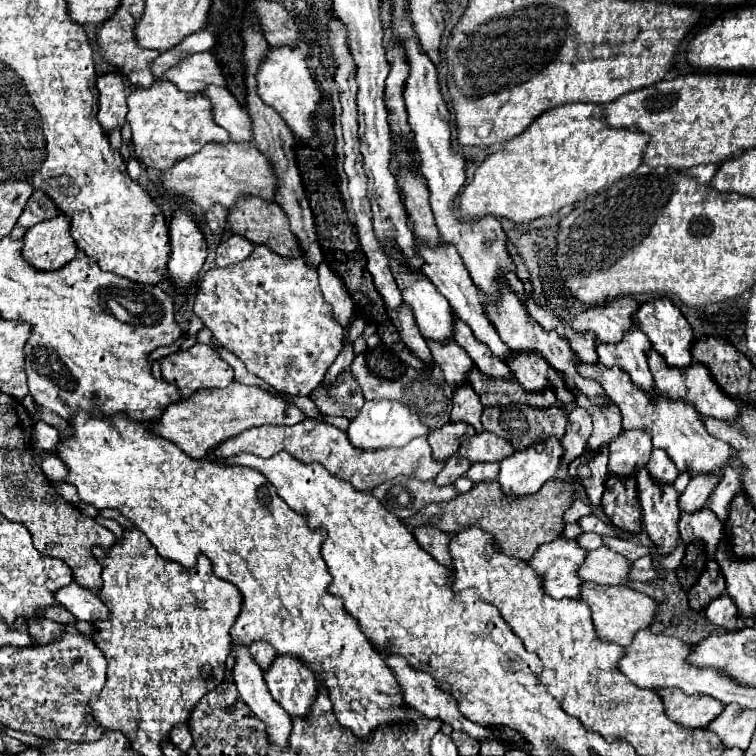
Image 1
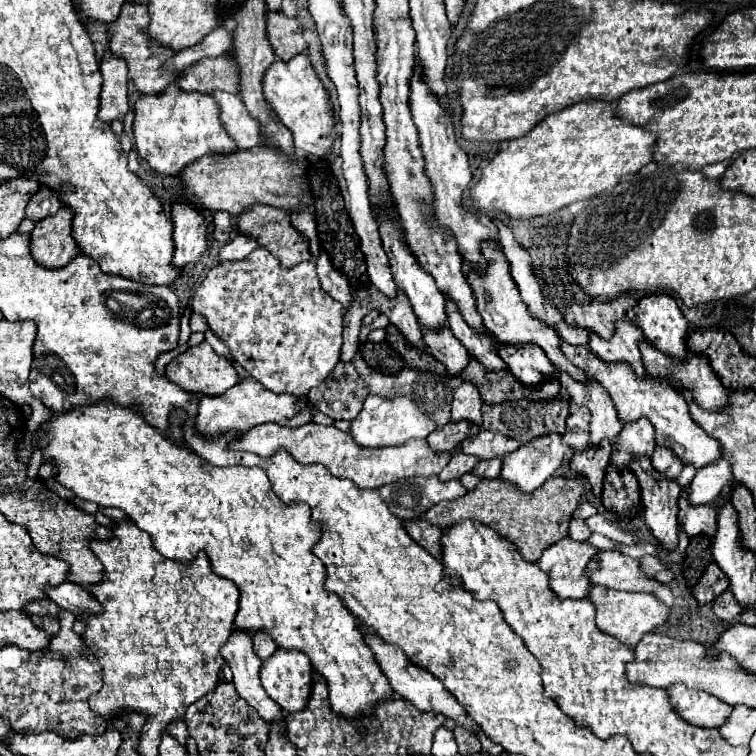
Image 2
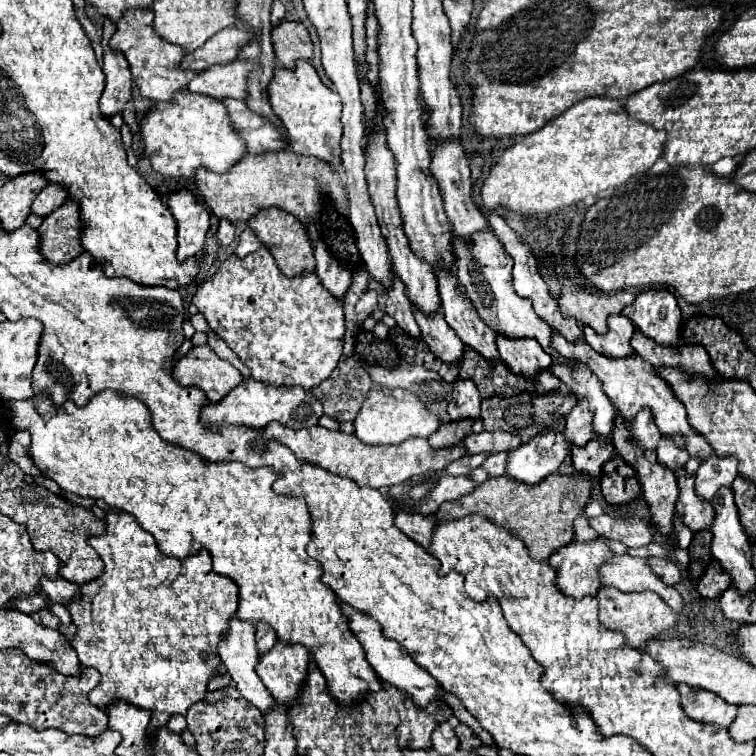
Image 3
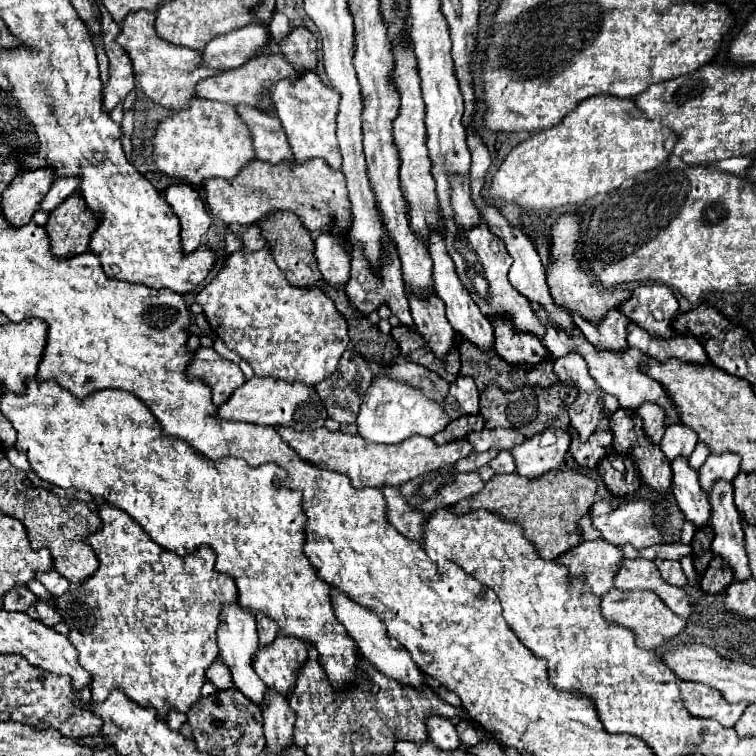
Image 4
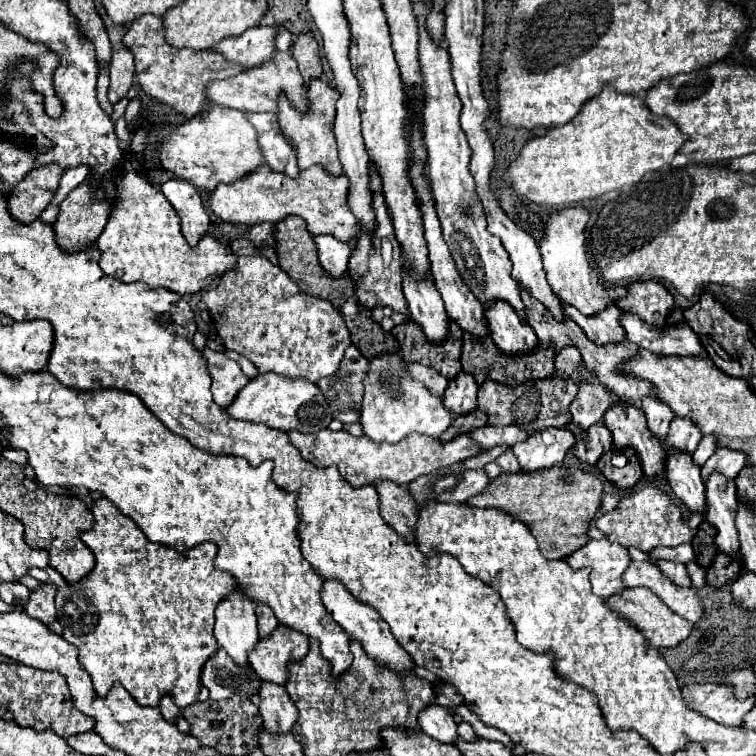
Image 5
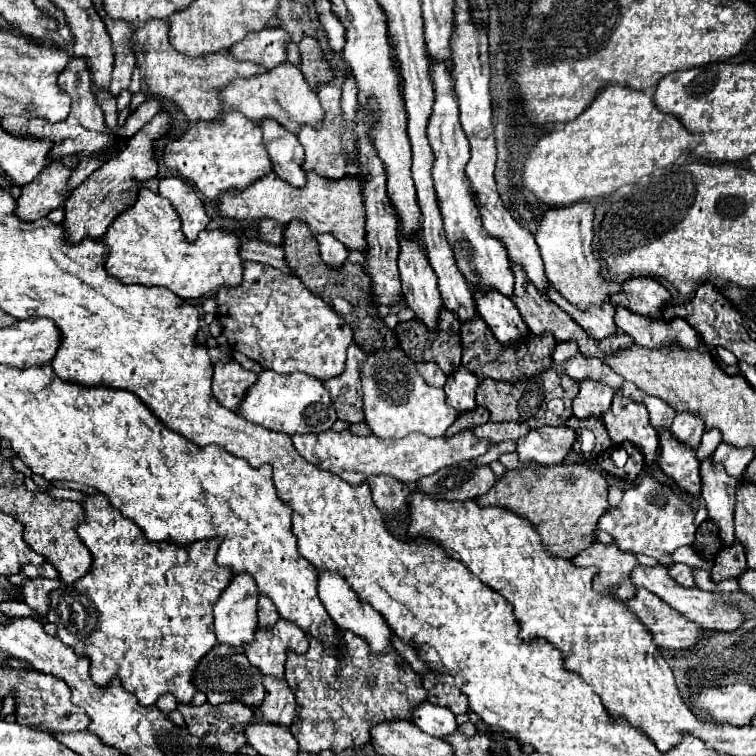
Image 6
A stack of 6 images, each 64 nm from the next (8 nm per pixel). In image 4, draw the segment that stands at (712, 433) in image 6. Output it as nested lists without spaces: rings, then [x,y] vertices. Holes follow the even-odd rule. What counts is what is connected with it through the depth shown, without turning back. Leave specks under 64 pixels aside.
[[[698,442],[696,444],[696,450],[692,452],[692,456],[690,456],[690,466],[694,468],[694,470],[698,470],[702,464],[704,464],[704,460],[710,456],[710,450],[708,450],[708,446],[704,444],[704,442]]]

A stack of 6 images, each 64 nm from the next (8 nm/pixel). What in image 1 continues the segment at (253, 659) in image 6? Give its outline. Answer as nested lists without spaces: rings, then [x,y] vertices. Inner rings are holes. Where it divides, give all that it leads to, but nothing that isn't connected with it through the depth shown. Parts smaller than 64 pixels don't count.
[[[280,654],[268,670],[264,670],[264,682],[272,698],[290,714],[308,714],[316,700],[316,676],[312,670],[292,654]]]

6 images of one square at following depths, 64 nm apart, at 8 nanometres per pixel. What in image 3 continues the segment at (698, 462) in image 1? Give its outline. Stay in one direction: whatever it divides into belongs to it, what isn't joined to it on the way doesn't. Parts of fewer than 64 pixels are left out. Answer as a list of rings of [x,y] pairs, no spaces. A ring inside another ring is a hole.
[[[552,330],[552,348],[570,360],[582,360],[592,372],[594,376],[602,382],[602,390],[606,392],[606,396],[616,402],[616,408],[620,412],[622,418],[632,420],[642,408],[652,410],[656,426],[660,428],[664,438],[672,438],[678,446],[686,446],[690,456],[700,456],[702,460],[706,460],[712,454],[712,448],[708,446],[708,442],[704,440],[704,436],[700,436],[696,430],[692,430],[692,426],[688,424],[686,418],[686,410],[684,406],[680,406],[678,398],[672,394],[670,386],[656,376],[654,366],[650,362],[646,362],[644,358],[640,358],[638,354],[632,354],[628,358],[610,358],[604,354],[598,354],[586,340],[578,340],[578,342],[568,342],[564,336],[560,336],[556,330]]]

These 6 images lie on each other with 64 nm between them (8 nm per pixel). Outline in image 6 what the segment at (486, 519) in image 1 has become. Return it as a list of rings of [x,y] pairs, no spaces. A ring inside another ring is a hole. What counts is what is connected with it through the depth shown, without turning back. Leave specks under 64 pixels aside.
[[[532,464],[520,470],[506,470],[492,490],[476,500],[480,506],[500,506],[528,518],[534,522],[548,552],[568,560],[596,542],[598,520],[610,510],[604,474],[584,464]]]

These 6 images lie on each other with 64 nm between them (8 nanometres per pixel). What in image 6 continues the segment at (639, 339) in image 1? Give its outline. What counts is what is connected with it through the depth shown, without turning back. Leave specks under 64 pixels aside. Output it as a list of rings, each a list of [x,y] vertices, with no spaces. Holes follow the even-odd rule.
[[[548,286],[546,290],[548,298],[556,302],[564,312],[568,312],[584,330],[596,340],[602,340],[606,336],[612,336],[618,332],[618,326],[614,324],[614,306],[610,302],[604,302],[602,306],[588,306],[586,310],[580,310],[572,306],[564,296],[560,296],[554,288]]]

